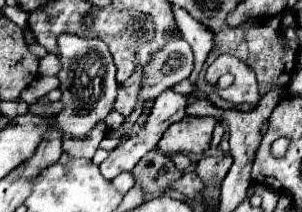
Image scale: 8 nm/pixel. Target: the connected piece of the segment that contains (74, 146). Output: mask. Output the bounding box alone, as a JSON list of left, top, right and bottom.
[63,121,107,159]

